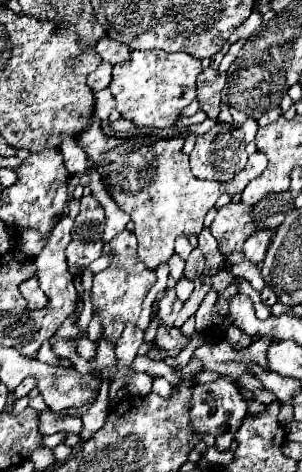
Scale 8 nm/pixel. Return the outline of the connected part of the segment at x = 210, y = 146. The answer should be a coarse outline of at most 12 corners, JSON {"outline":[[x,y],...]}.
{"outline":[[216,123],[196,137],[194,177],[230,181],[246,165],[244,135]]}

